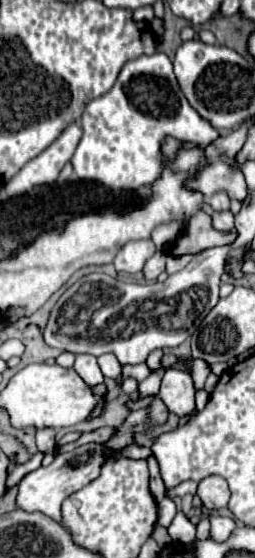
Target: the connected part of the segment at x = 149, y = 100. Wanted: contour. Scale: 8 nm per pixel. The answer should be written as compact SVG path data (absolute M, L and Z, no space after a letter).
M161 51L127 61L123 65L113 89L87 103L87 107L81 115L81 127L83 127L83 137L81 137L81 141L75 149L75 155L71 159L75 175L83 181L97 181L107 189L137 189L143 185L151 185L153 179L157 179L157 175L161 175L159 145L165 135L171 135L181 141L193 141L201 147L201 149L181 151L175 159L175 171L193 169L203 159L203 147L209 145L219 135L219 131L213 129L209 123L205 123L205 119L201 119L197 115L197 111L187 103L187 99L181 93L179 83L175 79L173 63Z

